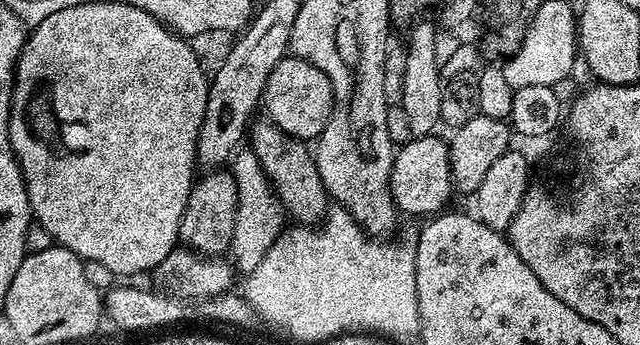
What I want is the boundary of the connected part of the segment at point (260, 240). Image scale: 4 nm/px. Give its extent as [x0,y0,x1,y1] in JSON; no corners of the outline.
[228,148,287,276]

